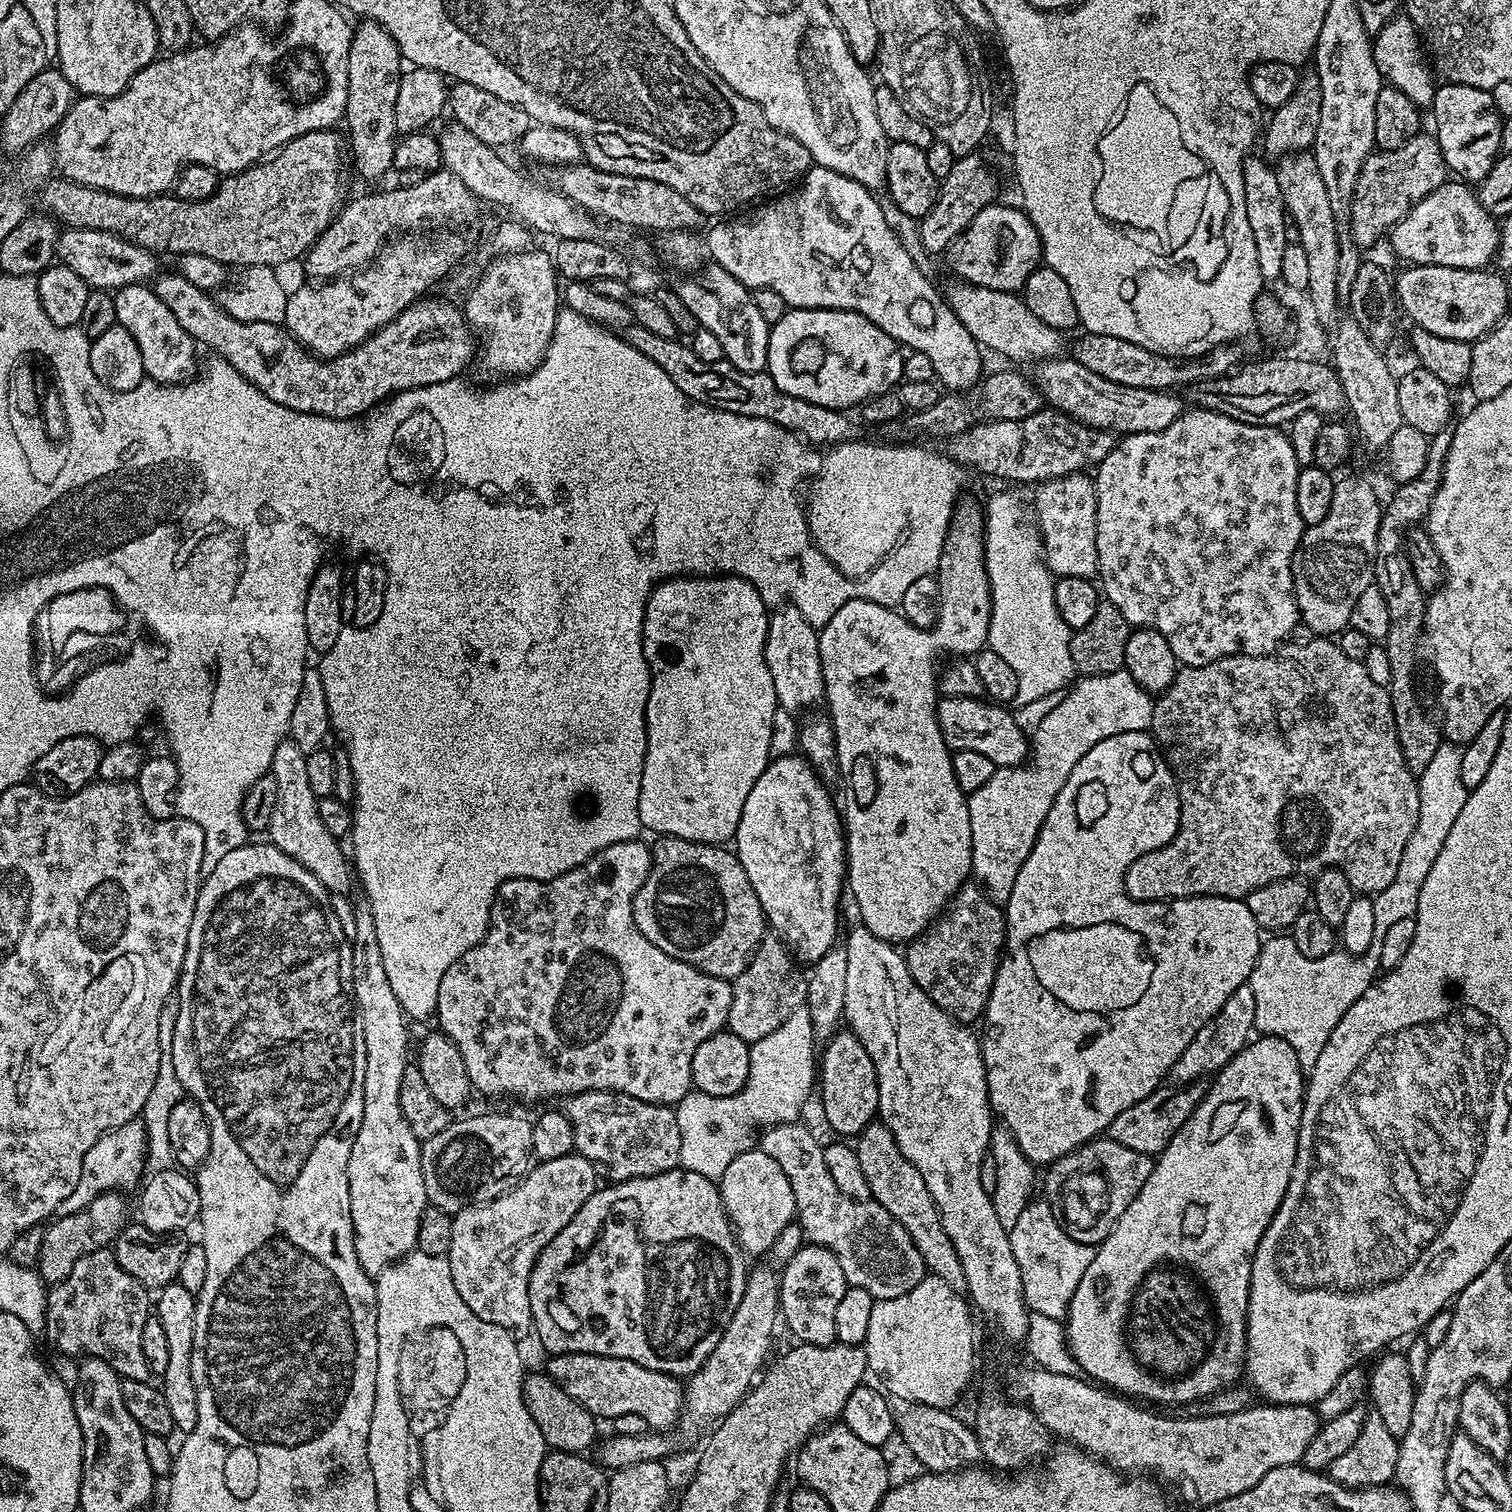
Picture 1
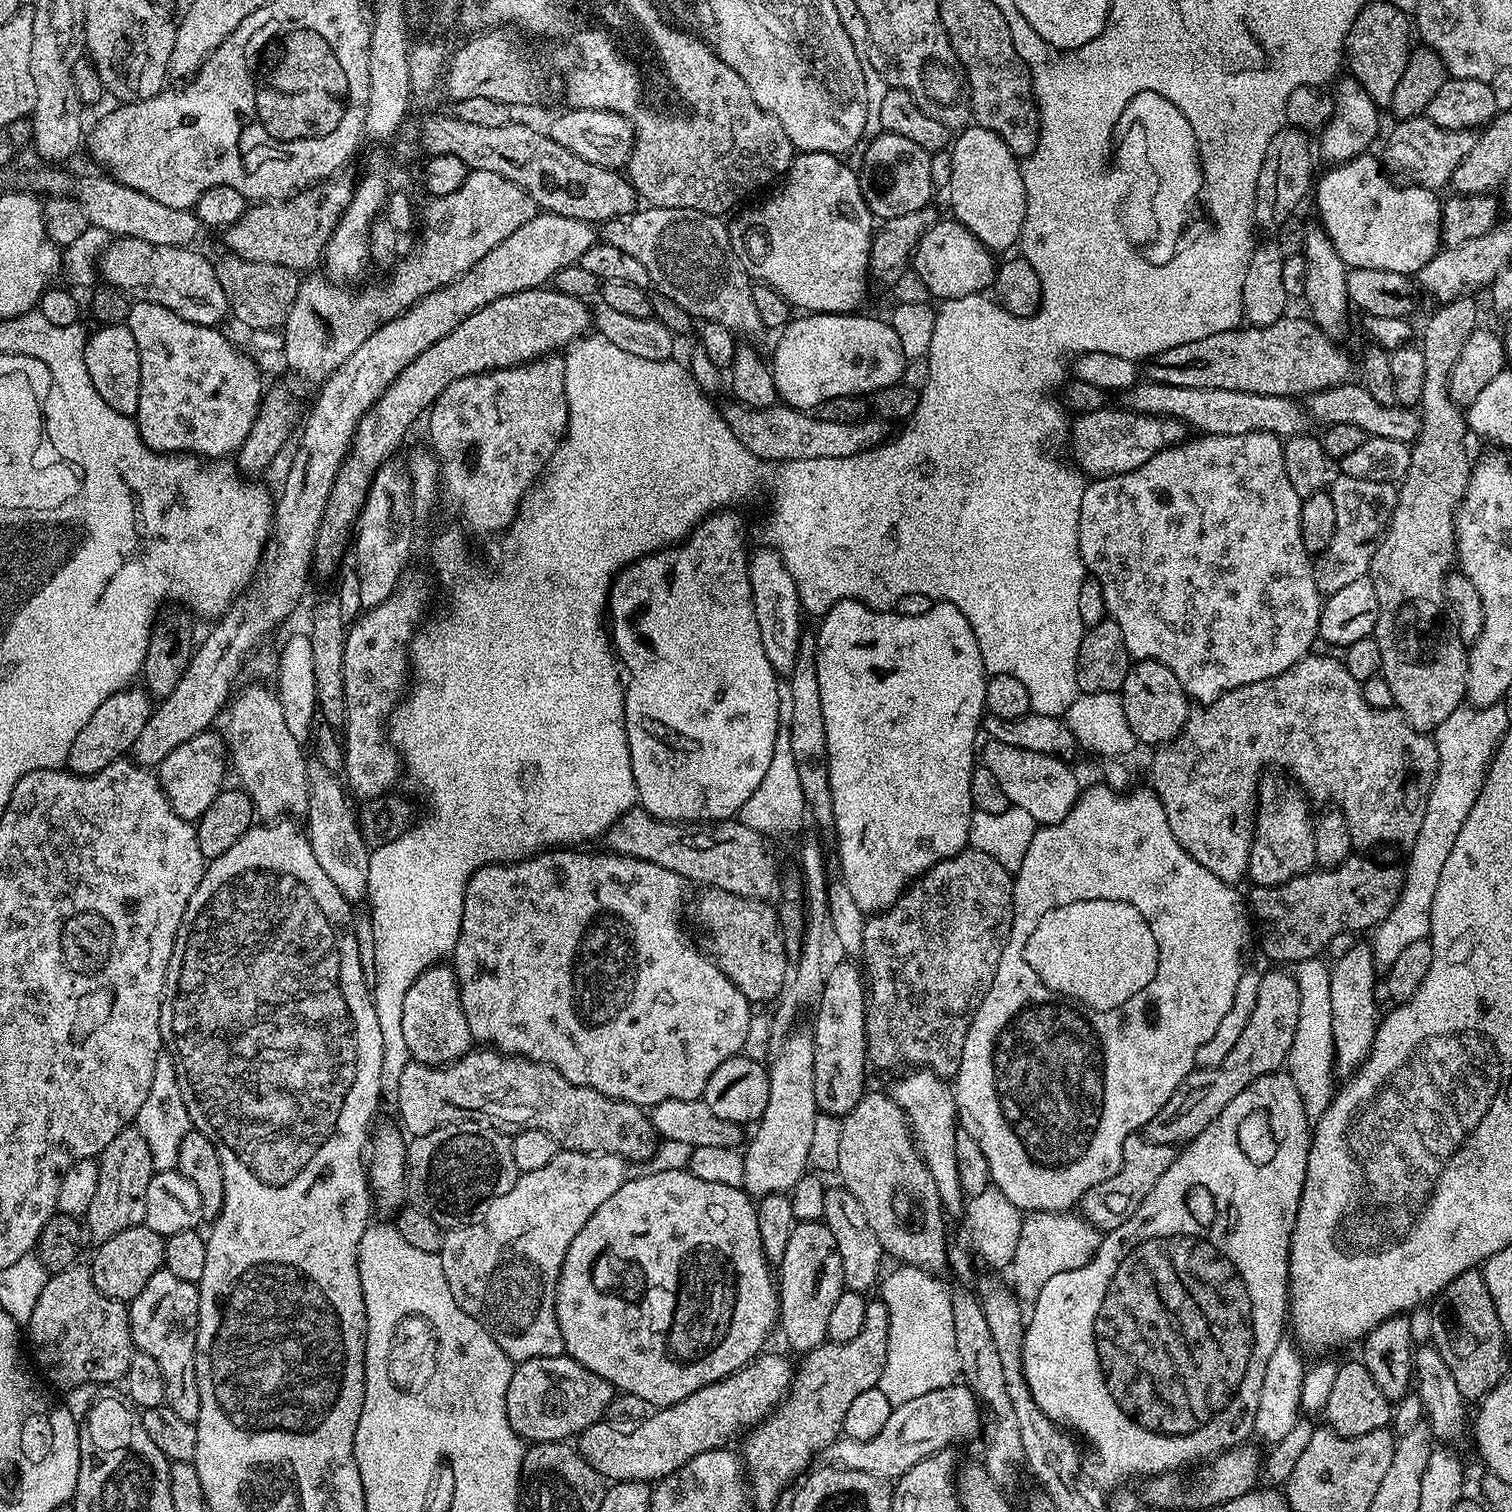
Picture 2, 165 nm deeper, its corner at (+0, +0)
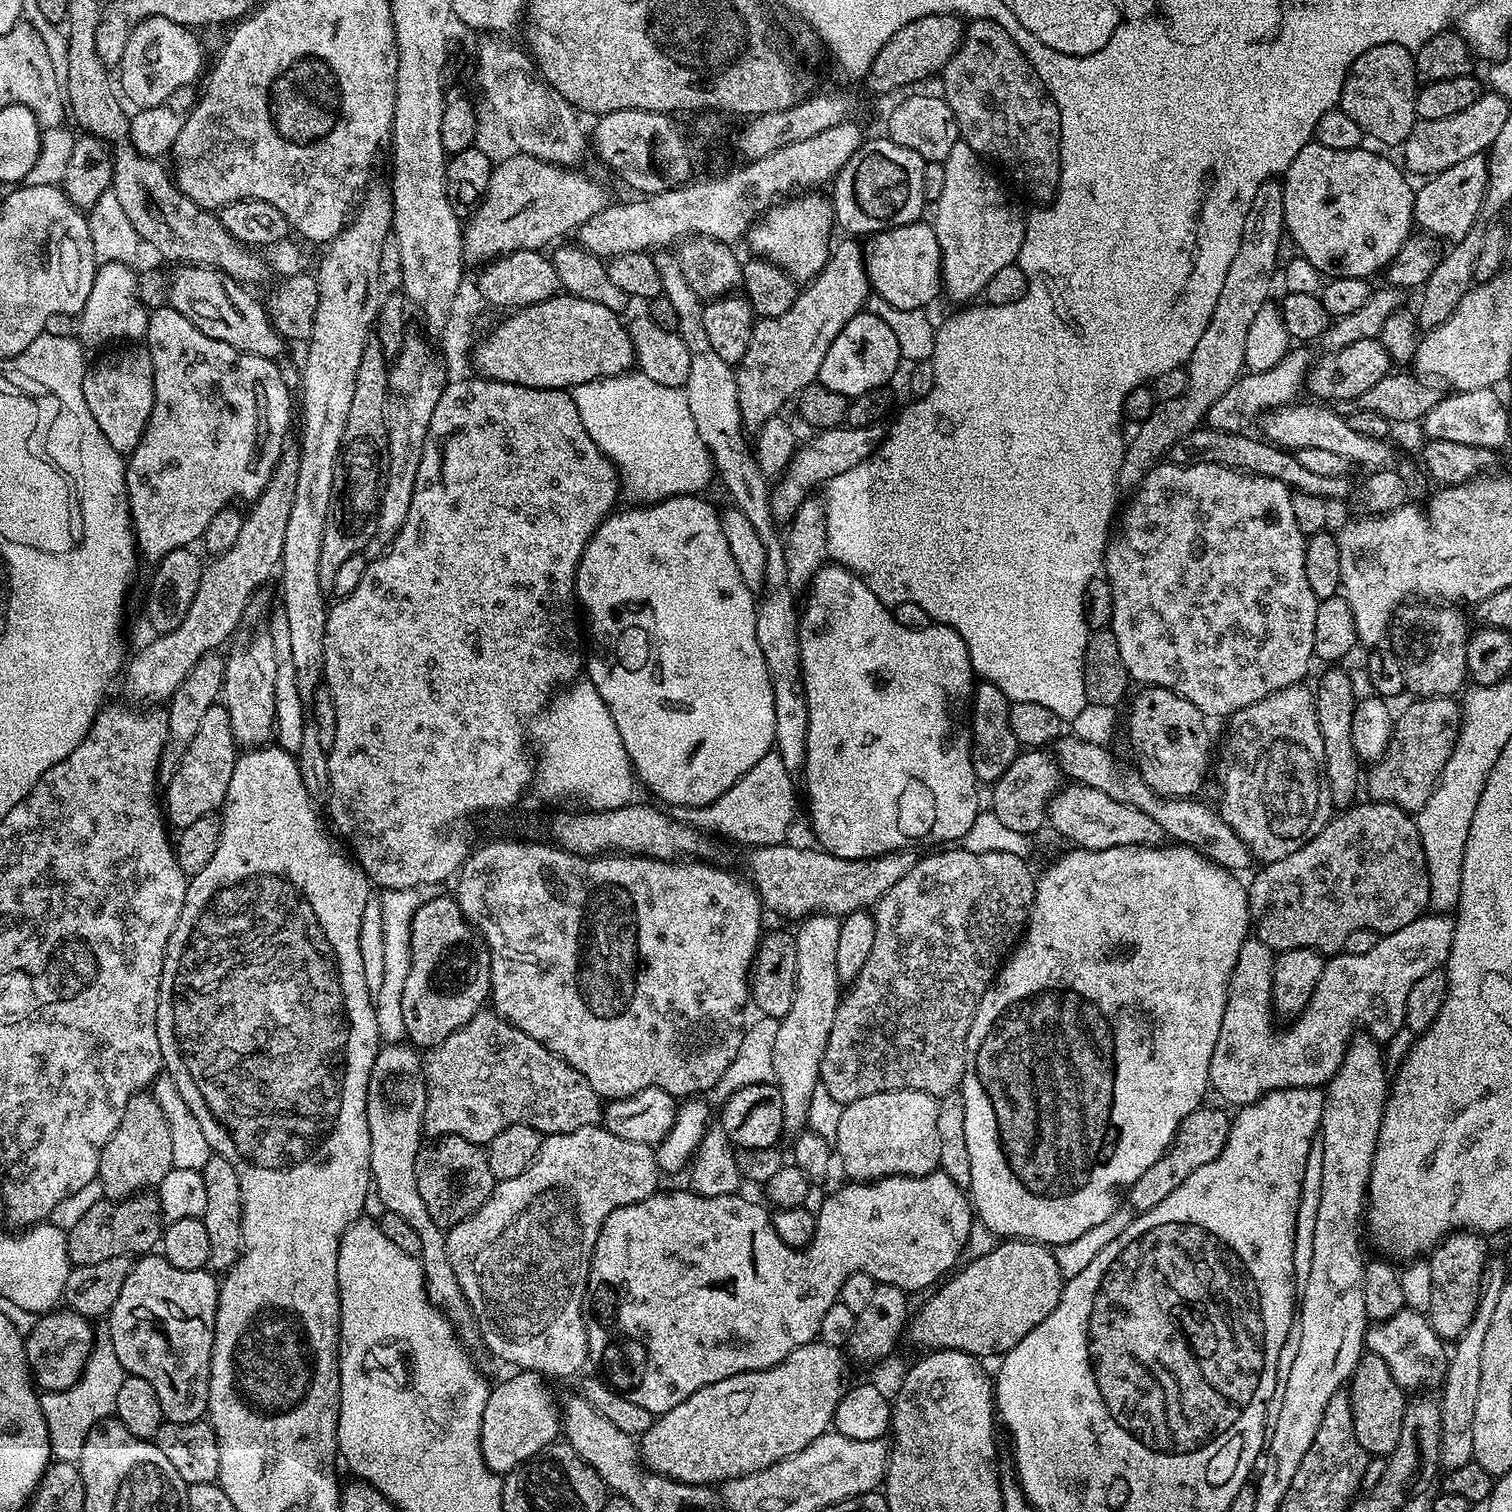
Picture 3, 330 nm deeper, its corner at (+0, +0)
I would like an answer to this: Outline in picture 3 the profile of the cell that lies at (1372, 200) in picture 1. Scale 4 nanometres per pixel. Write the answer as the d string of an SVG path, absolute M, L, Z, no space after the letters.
M1488 90L1474 102L1470 102L1466 110L1458 110L1458 114L1450 114L1450 118L1417 119L1402 145L1403 167L1409 173L1417 172L1420 178L1427 178L1454 166L1454 162L1462 162L1465 158L1487 153L1492 147L1494 138L1498 138L1502 125L1506 123L1506 114L1509 110L1509 97L1499 96L1496 92Z

